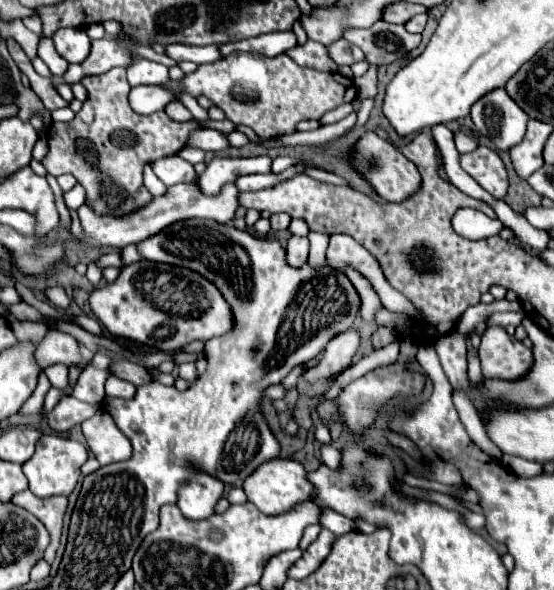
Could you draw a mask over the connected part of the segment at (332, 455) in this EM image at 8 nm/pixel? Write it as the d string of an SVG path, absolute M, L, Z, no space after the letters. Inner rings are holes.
M331 444L322 445L321 458L322 462L331 469L338 469L340 466L341 453Z

